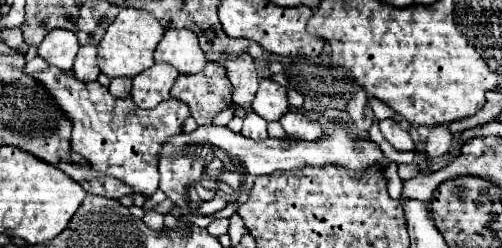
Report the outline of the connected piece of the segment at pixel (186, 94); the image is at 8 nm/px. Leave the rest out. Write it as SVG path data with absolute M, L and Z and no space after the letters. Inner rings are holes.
M208 62L198 74L180 74L170 90L174 98L188 102L192 118L198 124L212 124L214 116L232 104L232 84L228 82L226 68Z

